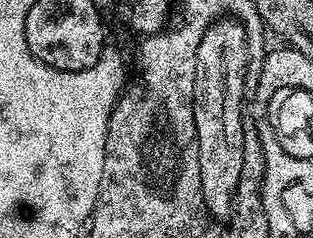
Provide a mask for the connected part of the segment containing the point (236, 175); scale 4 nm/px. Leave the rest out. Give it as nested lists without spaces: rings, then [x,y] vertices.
[[[224,16],[218,22],[204,27],[203,33],[197,39],[197,55],[195,56],[195,84],[193,85],[193,115],[197,130],[197,151],[199,152],[199,172],[201,173],[201,191],[205,207],[210,215],[217,220],[230,217],[235,206],[237,185],[243,172],[243,111],[241,105],[246,105],[245,65],[250,65],[249,40],[245,36],[245,27],[236,17]]]

